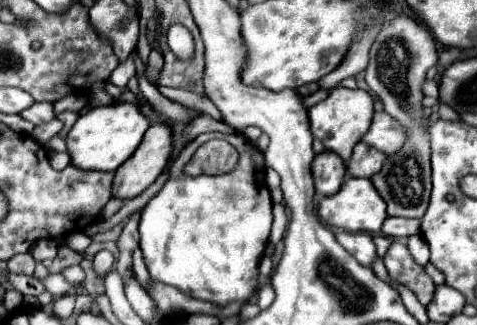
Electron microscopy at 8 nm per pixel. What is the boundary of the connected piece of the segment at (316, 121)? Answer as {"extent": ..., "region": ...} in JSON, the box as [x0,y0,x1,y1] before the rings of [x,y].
{"extent":[309,87,373,161],"region":[[[335,87],[333,91],[329,91],[329,97],[325,101],[319,101],[317,105],[313,105],[309,109],[309,121],[311,121],[313,137],[321,139],[325,149],[341,155],[343,161],[349,161],[349,155],[351,155],[355,143],[369,129],[371,117],[373,117],[373,99],[363,89]]]}

